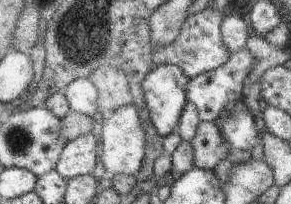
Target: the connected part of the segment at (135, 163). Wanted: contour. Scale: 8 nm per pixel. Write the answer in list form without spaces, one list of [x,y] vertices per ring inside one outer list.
[[[133,104],[106,116],[102,128],[102,164],[107,174],[136,176],[143,164],[145,142]]]

